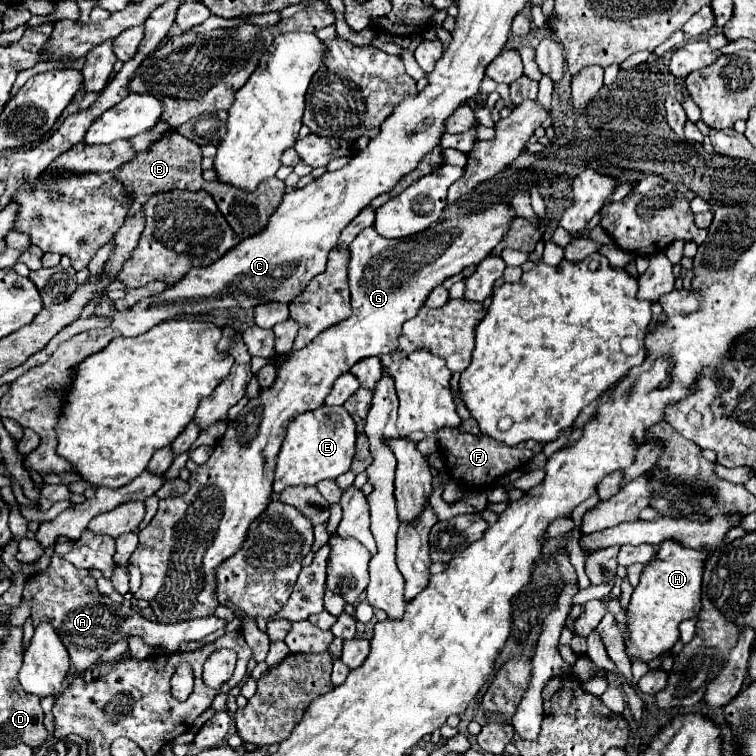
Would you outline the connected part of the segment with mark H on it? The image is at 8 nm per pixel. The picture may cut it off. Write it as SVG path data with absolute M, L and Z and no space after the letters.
M661 544L657 560L643 570L625 610L625 650L629 658L651 662L673 648L679 640L679 624L687 618L695 618L701 610L701 576L707 556L709 552L693 552L691 548L681 548L681 544Z

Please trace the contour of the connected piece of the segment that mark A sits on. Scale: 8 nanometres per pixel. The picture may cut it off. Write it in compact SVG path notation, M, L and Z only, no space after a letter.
M53 556L47 570L27 580L25 590L23 590L23 600L31 600L31 616L33 616L35 626L41 622L49 622L57 628L71 656L71 662L79 672L97 664L103 650L115 644L117 640L123 640L125 636L139 636L149 646L159 646L159 648L165 648L167 652L177 652L179 644L201 642L205 636L213 634L219 628L225 628L227 624L225 620L217 616L193 618L193 620L183 620L175 624L149 622L143 616L139 616L131 606L115 604L111 602L111 598L101 596L89 572L75 568L61 556Z

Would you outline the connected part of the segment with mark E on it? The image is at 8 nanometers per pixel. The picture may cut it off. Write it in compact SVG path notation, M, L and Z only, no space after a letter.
M321 406L307 414L299 414L287 426L281 452L277 456L277 470L273 492L281 494L287 486L315 486L321 480L335 480L351 468L355 456L355 424L343 406Z

